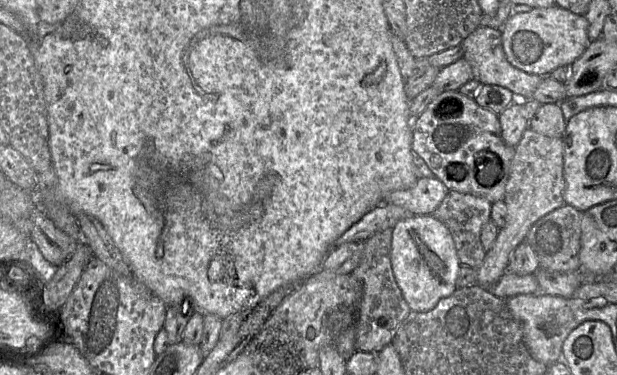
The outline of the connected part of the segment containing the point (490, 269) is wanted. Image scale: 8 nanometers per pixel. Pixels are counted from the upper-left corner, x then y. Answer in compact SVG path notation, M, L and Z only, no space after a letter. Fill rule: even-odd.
M528 127L515 146L515 155L509 169L503 200L507 206L506 223L500 228L493 247L486 252L483 263L477 268L477 284L490 288L499 281L508 270L510 255L523 242L531 226L565 203L565 188L563 139L542 135Z

